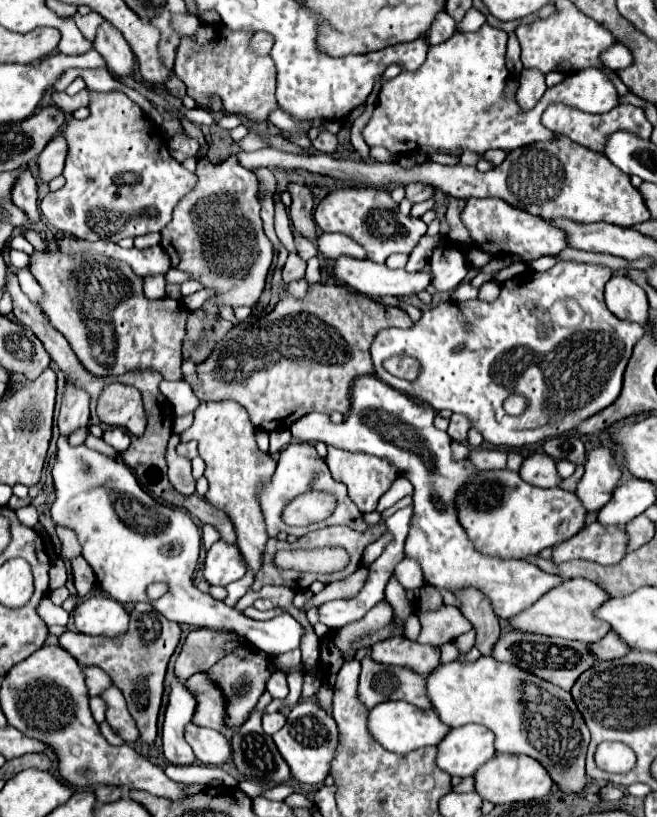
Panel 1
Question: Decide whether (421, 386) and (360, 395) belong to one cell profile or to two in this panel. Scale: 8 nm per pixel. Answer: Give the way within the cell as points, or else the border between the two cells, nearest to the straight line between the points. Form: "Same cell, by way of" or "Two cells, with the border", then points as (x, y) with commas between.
Two cells, with the border (376, 375), (385, 384), (389, 384), (395, 390), (403, 392), (403, 394), (412, 398)

